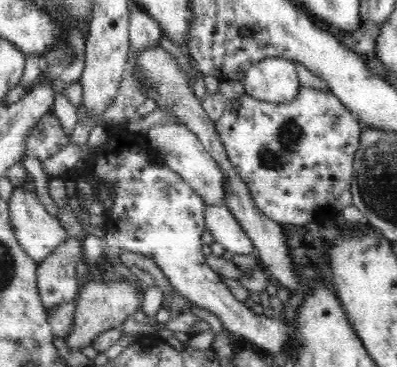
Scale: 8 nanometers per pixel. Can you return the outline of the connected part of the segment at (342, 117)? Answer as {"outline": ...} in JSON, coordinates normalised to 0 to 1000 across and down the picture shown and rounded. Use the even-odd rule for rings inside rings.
{"outline":[[[763,237],[753,240],[743,270],[728,281],[675,281],[627,264],[617,256],[599,270],[577,272],[569,281],[569,297],[562,313],[542,332],[544,360],[552,379],[562,387],[567,411],[572,414],[577,439],[587,447],[592,469],[622,501],[625,518],[632,523],[635,540],[645,561],[660,575],[673,594],[698,608],[728,608],[728,613],[768,613],[778,605],[793,605],[796,586],[804,586],[814,569],[826,572],[831,580],[844,583],[864,575],[869,564],[889,559],[887,526],[882,518],[892,422],[907,401],[907,362],[914,341],[904,330],[904,319],[882,297],[874,297],[859,272],[841,259],[829,243],[819,248],[804,240]]]}

